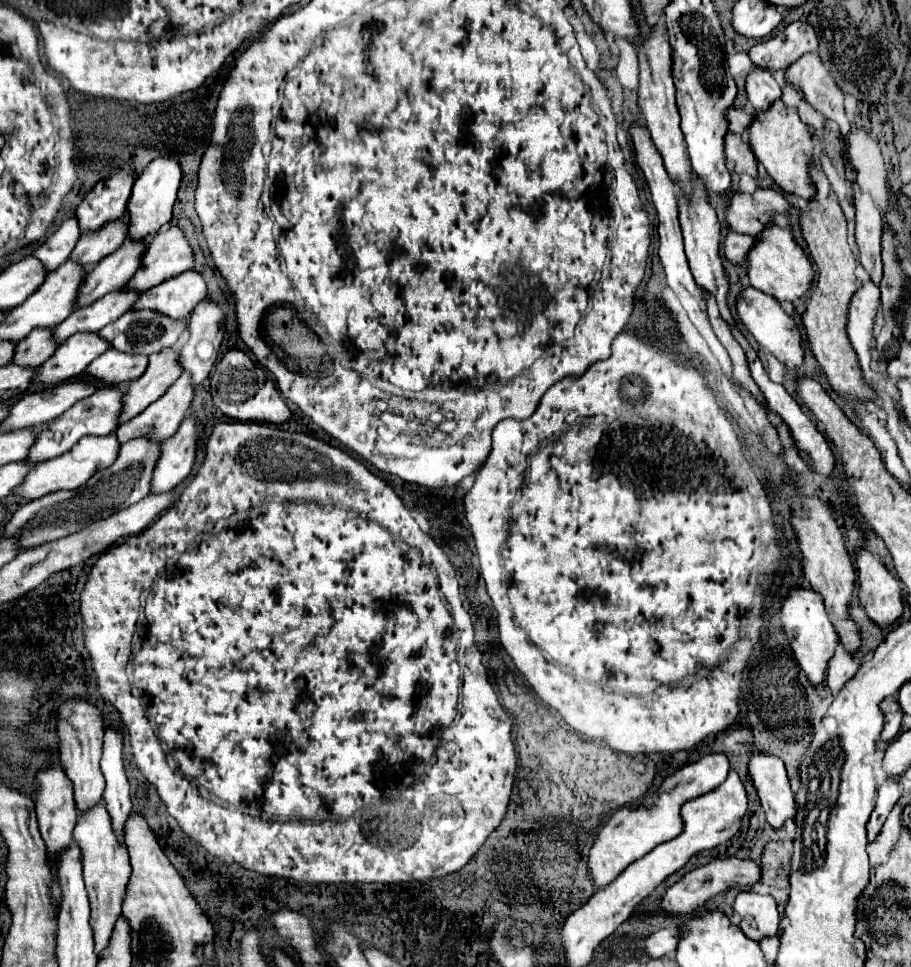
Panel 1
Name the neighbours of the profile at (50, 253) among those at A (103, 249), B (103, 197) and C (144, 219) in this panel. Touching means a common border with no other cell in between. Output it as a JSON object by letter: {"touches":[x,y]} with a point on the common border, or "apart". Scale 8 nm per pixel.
{"A":{"touches":[74,245]},"B":{"touches":[77,224]},"C":"apart"}

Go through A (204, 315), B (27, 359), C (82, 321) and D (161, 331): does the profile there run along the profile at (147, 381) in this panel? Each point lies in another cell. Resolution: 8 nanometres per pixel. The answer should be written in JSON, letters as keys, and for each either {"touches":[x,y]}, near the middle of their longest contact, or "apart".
{"A":{"touches":[178,363]},"B":"apart","C":"apart","D":{"touches":[161,351]}}

